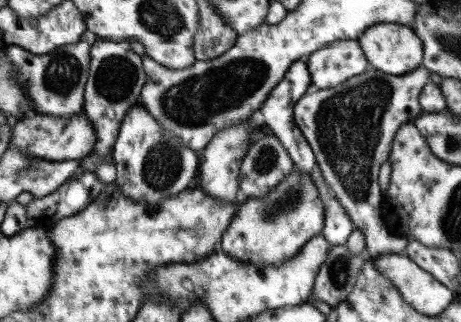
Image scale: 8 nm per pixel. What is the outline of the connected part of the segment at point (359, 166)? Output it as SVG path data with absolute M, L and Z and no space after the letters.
M422 66L400 76L384 76L379 70L366 70L364 74L347 78L336 87L320 90L309 86L292 108L294 124L309 144L324 182L350 217L354 229L358 229L364 235L364 250L369 253L372 260L383 254L400 255L408 244L408 239L395 236L386 228L381 214L381 199L384 196L381 194L377 178L379 166L387 160L398 126L412 122L422 113L418 108L417 96L422 87L430 81L430 73Z

